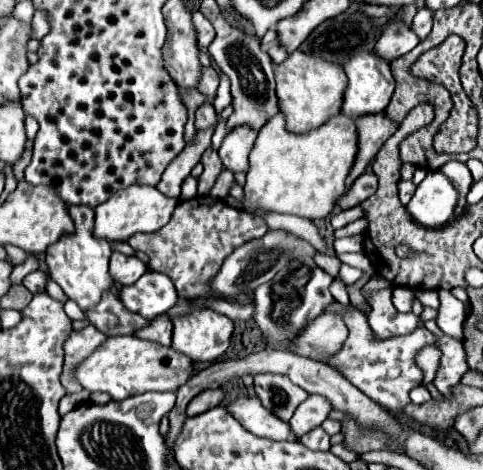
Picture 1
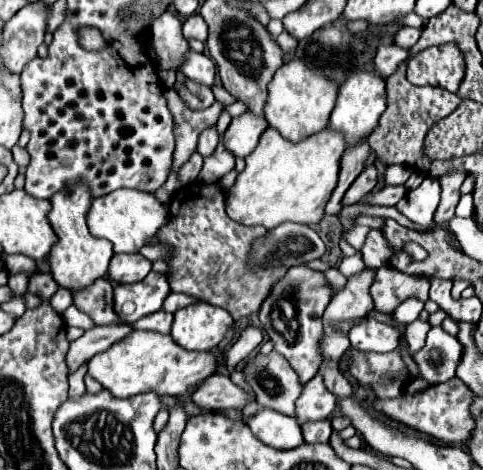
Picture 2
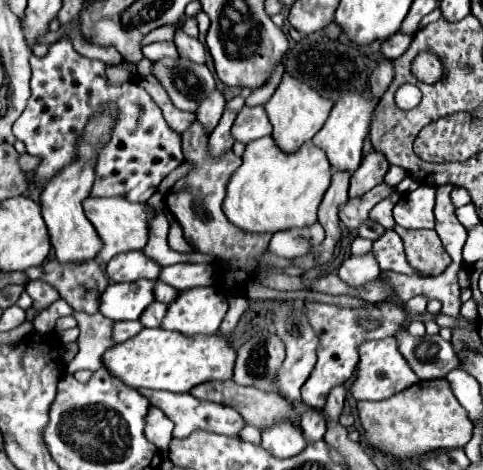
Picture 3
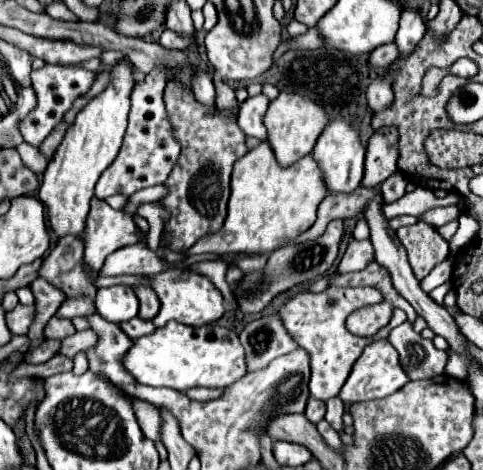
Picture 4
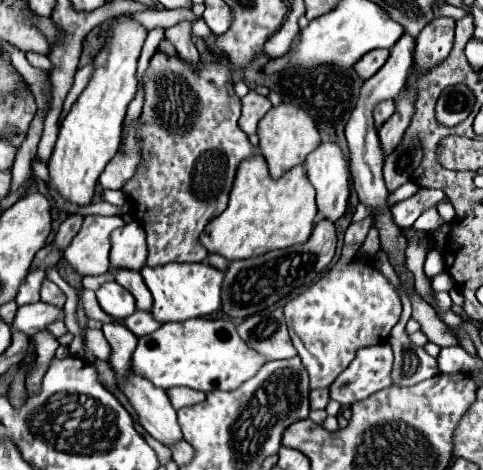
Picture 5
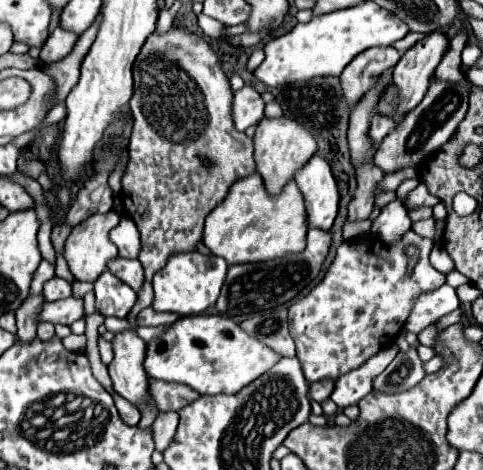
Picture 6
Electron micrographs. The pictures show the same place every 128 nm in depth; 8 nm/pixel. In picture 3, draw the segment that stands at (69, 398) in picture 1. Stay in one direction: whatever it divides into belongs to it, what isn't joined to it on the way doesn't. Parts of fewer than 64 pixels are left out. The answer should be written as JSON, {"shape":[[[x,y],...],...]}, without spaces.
{"shape":[[[74,312],[72,314],[78,322],[78,328],[80,328],[80,338],[78,338],[78,354],[74,356],[74,360],[66,366],[66,374],[72,376],[74,372],[78,370],[100,370],[102,364],[102,354],[106,352],[108,346],[108,336],[112,332],[112,320],[104,318],[102,314],[96,314],[96,316],[88,316],[84,312]]]}

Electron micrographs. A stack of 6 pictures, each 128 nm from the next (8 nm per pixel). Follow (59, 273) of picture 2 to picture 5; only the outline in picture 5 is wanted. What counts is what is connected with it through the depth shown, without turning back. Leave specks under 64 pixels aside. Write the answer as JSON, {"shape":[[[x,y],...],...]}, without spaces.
{"shape":[[[118,16],[112,22],[106,44],[94,58],[96,70],[86,90],[78,96],[72,110],[60,124],[60,134],[48,162],[48,188],[58,192],[68,204],[88,206],[92,202],[100,172],[120,148],[126,110],[136,94],[136,64],[146,34],[148,30],[130,18]]]}

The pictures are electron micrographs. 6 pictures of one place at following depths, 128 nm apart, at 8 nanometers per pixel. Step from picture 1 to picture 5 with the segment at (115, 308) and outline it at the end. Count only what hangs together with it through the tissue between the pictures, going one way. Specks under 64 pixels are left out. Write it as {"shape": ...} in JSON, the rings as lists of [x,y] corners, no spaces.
{"shape":[[[70,214],[64,222],[62,222],[62,226],[60,226],[60,230],[58,230],[58,234],[56,234],[56,238],[54,238],[54,246],[60,250],[60,252],[64,252],[68,246],[70,246],[70,242],[74,240],[74,236],[78,234],[78,230],[80,230],[80,226],[82,226],[82,216],[78,216],[78,214]]]}

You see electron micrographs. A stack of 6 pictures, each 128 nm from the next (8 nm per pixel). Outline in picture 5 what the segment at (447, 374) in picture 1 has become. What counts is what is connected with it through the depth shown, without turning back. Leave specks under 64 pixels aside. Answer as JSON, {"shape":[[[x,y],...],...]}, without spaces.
{"shape":[[[404,316],[392,328],[388,342],[394,350],[392,378],[396,380],[396,386],[412,386],[412,384],[418,384],[426,378],[440,374],[436,358],[432,358],[422,346],[412,344],[404,328]]]}

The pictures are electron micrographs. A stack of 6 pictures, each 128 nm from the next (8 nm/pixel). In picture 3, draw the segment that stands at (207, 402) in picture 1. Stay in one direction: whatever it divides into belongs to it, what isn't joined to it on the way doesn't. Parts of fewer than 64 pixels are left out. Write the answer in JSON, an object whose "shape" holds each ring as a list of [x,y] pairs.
{"shape":[[[232,380],[204,382],[192,388],[192,396],[198,400],[210,400],[236,408],[248,424],[256,424],[260,430],[272,426],[282,418],[296,422],[292,408],[288,408],[288,402],[282,396],[272,396],[268,392],[260,392],[258,388],[238,386]]]}

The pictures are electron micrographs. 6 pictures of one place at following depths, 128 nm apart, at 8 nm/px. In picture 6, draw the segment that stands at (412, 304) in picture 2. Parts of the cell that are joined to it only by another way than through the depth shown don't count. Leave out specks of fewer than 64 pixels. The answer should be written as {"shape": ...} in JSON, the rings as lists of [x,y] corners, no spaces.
{"shape":[[[434,244],[432,252],[430,252],[430,264],[436,270],[440,270],[442,274],[448,274],[454,268],[454,264],[452,264],[452,260],[450,260],[450,256],[442,244]]]}

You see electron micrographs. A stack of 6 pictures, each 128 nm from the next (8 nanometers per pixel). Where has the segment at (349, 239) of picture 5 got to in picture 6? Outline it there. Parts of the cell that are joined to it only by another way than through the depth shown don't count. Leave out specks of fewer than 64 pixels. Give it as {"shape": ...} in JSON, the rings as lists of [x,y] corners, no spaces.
{"shape":[[[372,168],[364,180],[358,178],[358,188],[354,192],[354,200],[348,204],[348,220],[350,222],[360,222],[368,220],[372,210],[374,210],[374,186],[384,178],[384,174],[378,168]]]}

